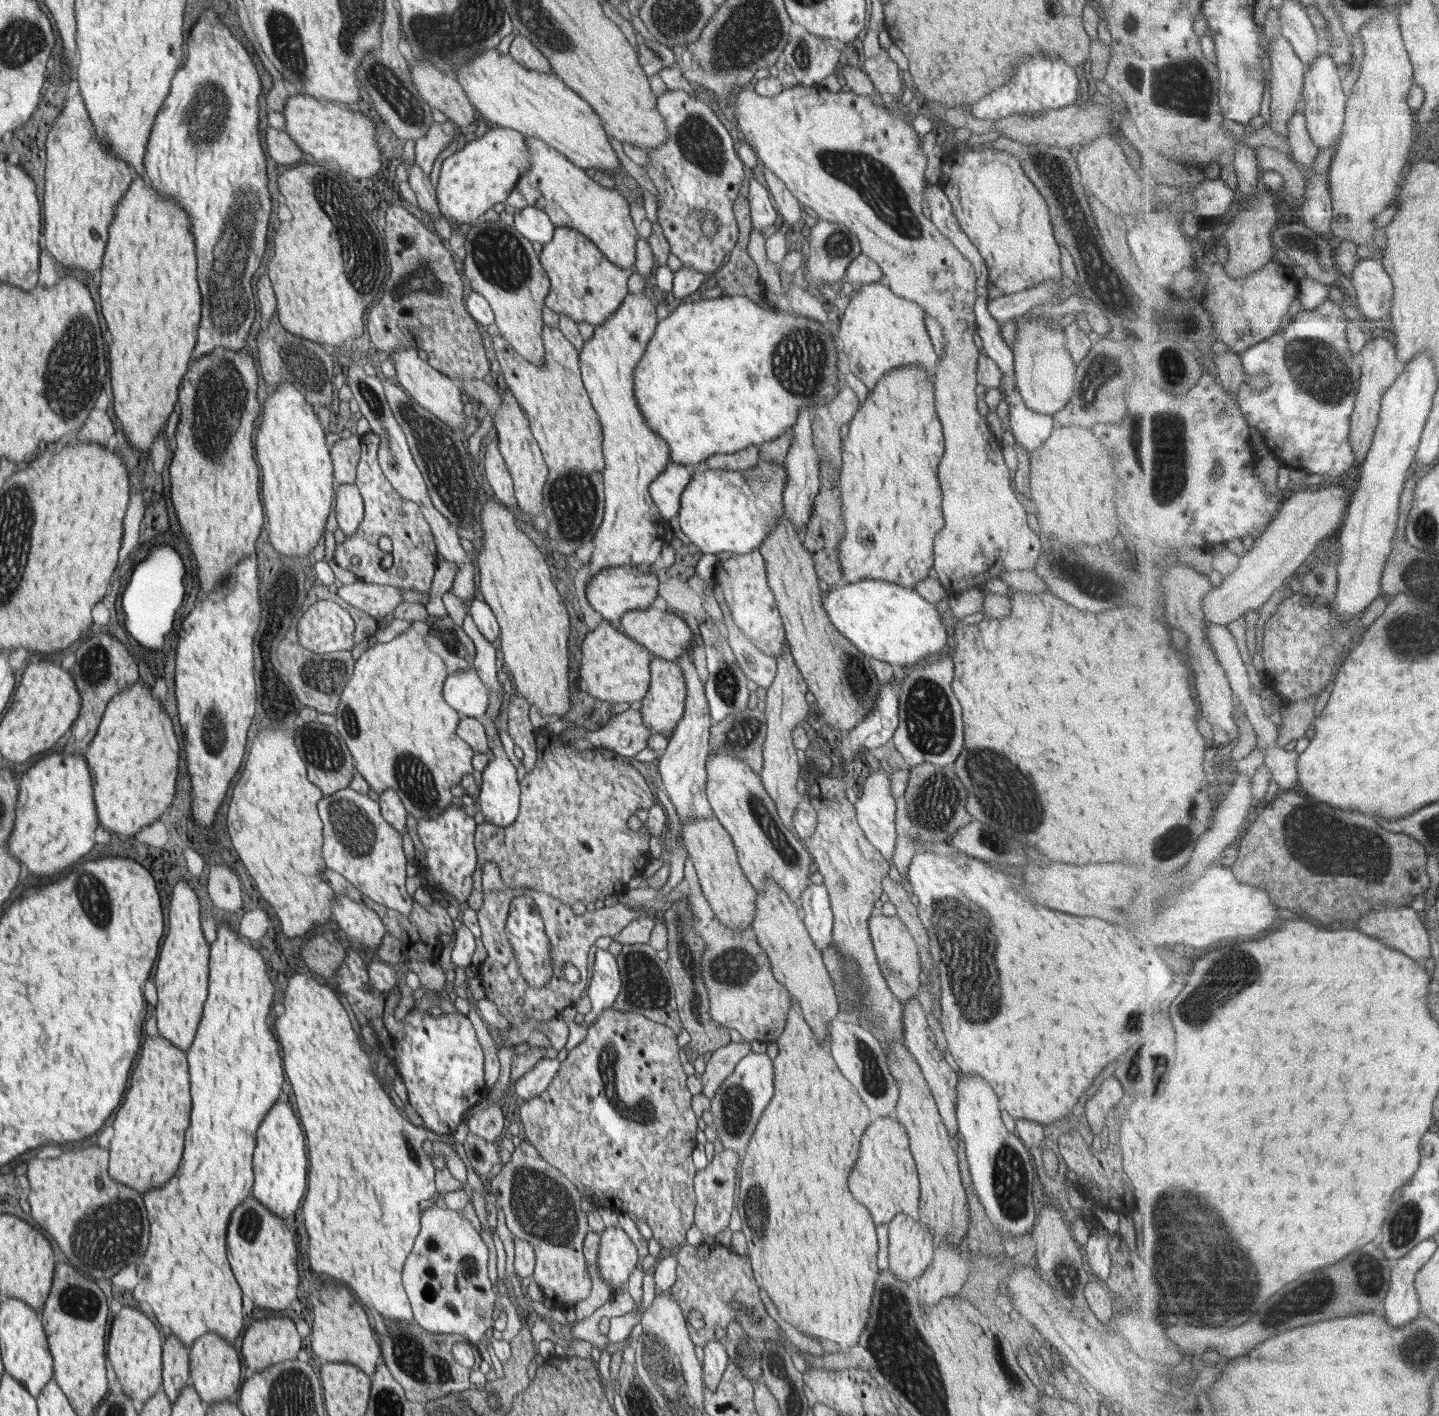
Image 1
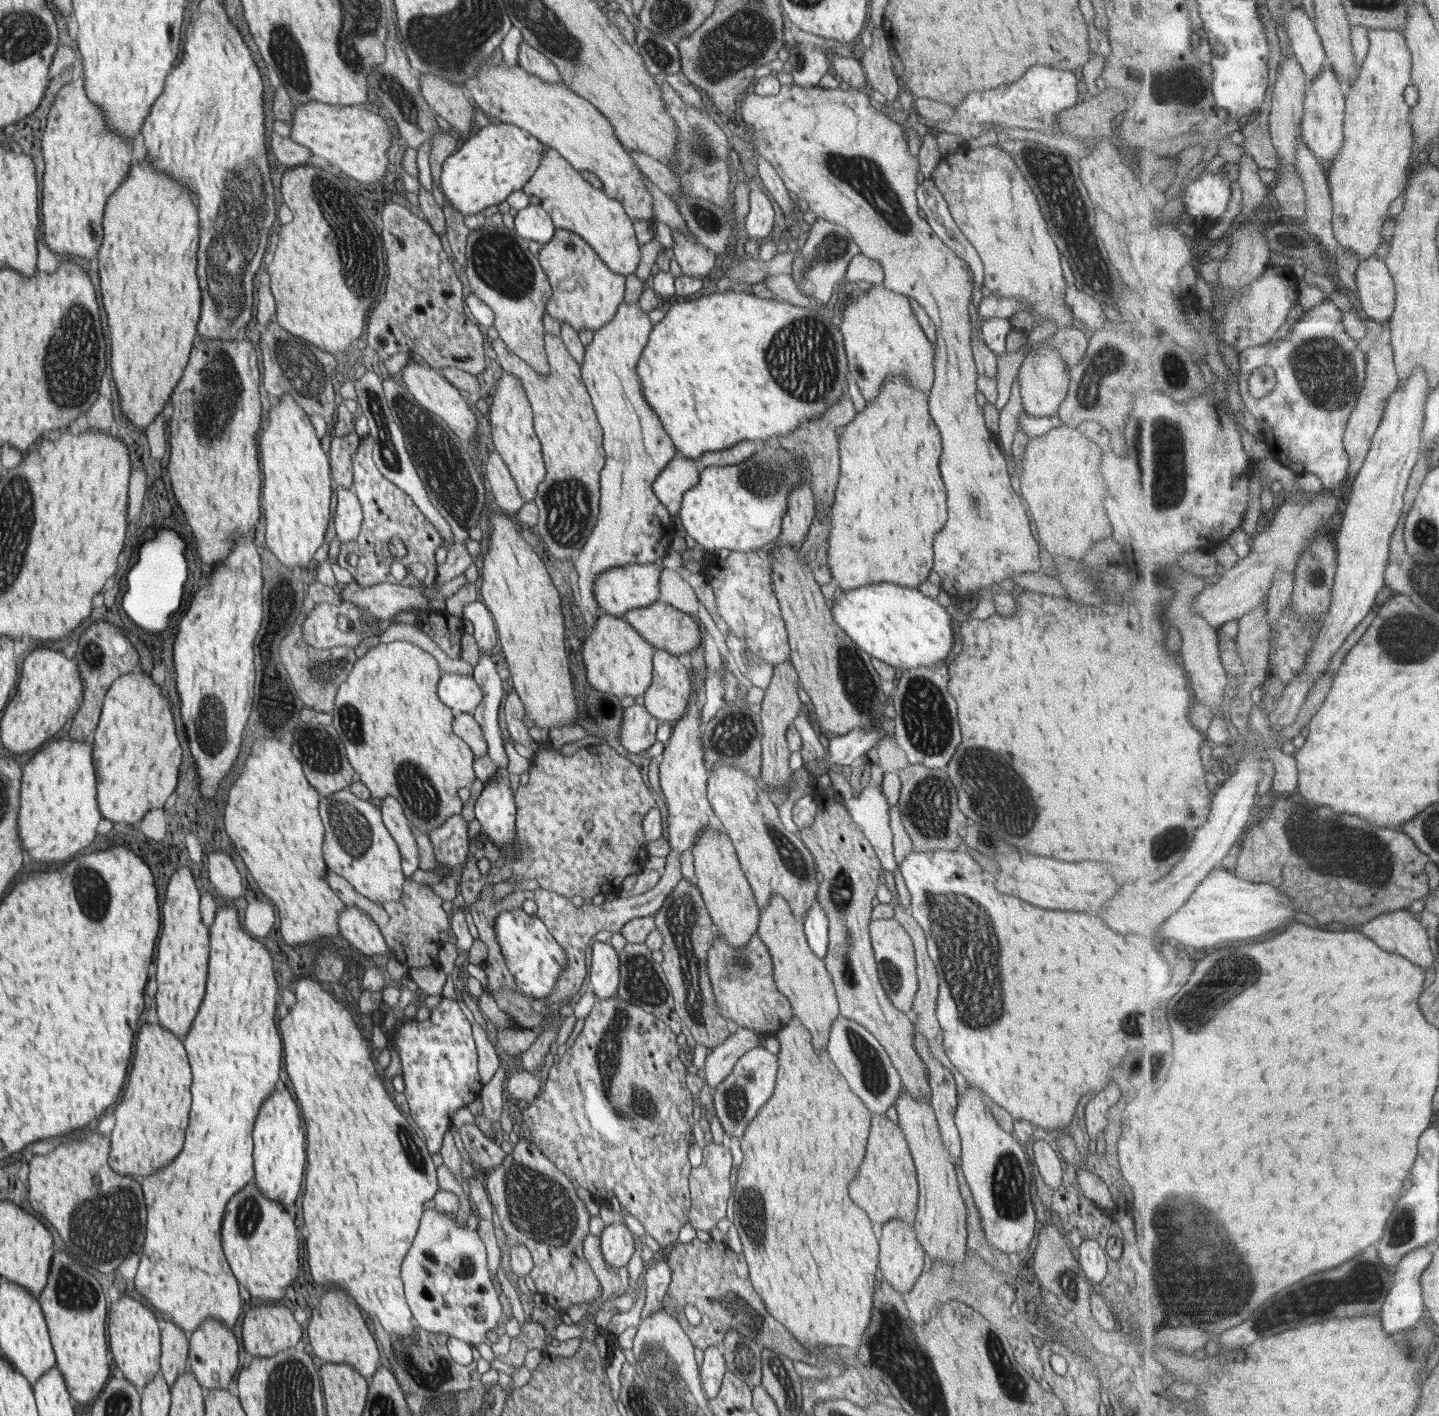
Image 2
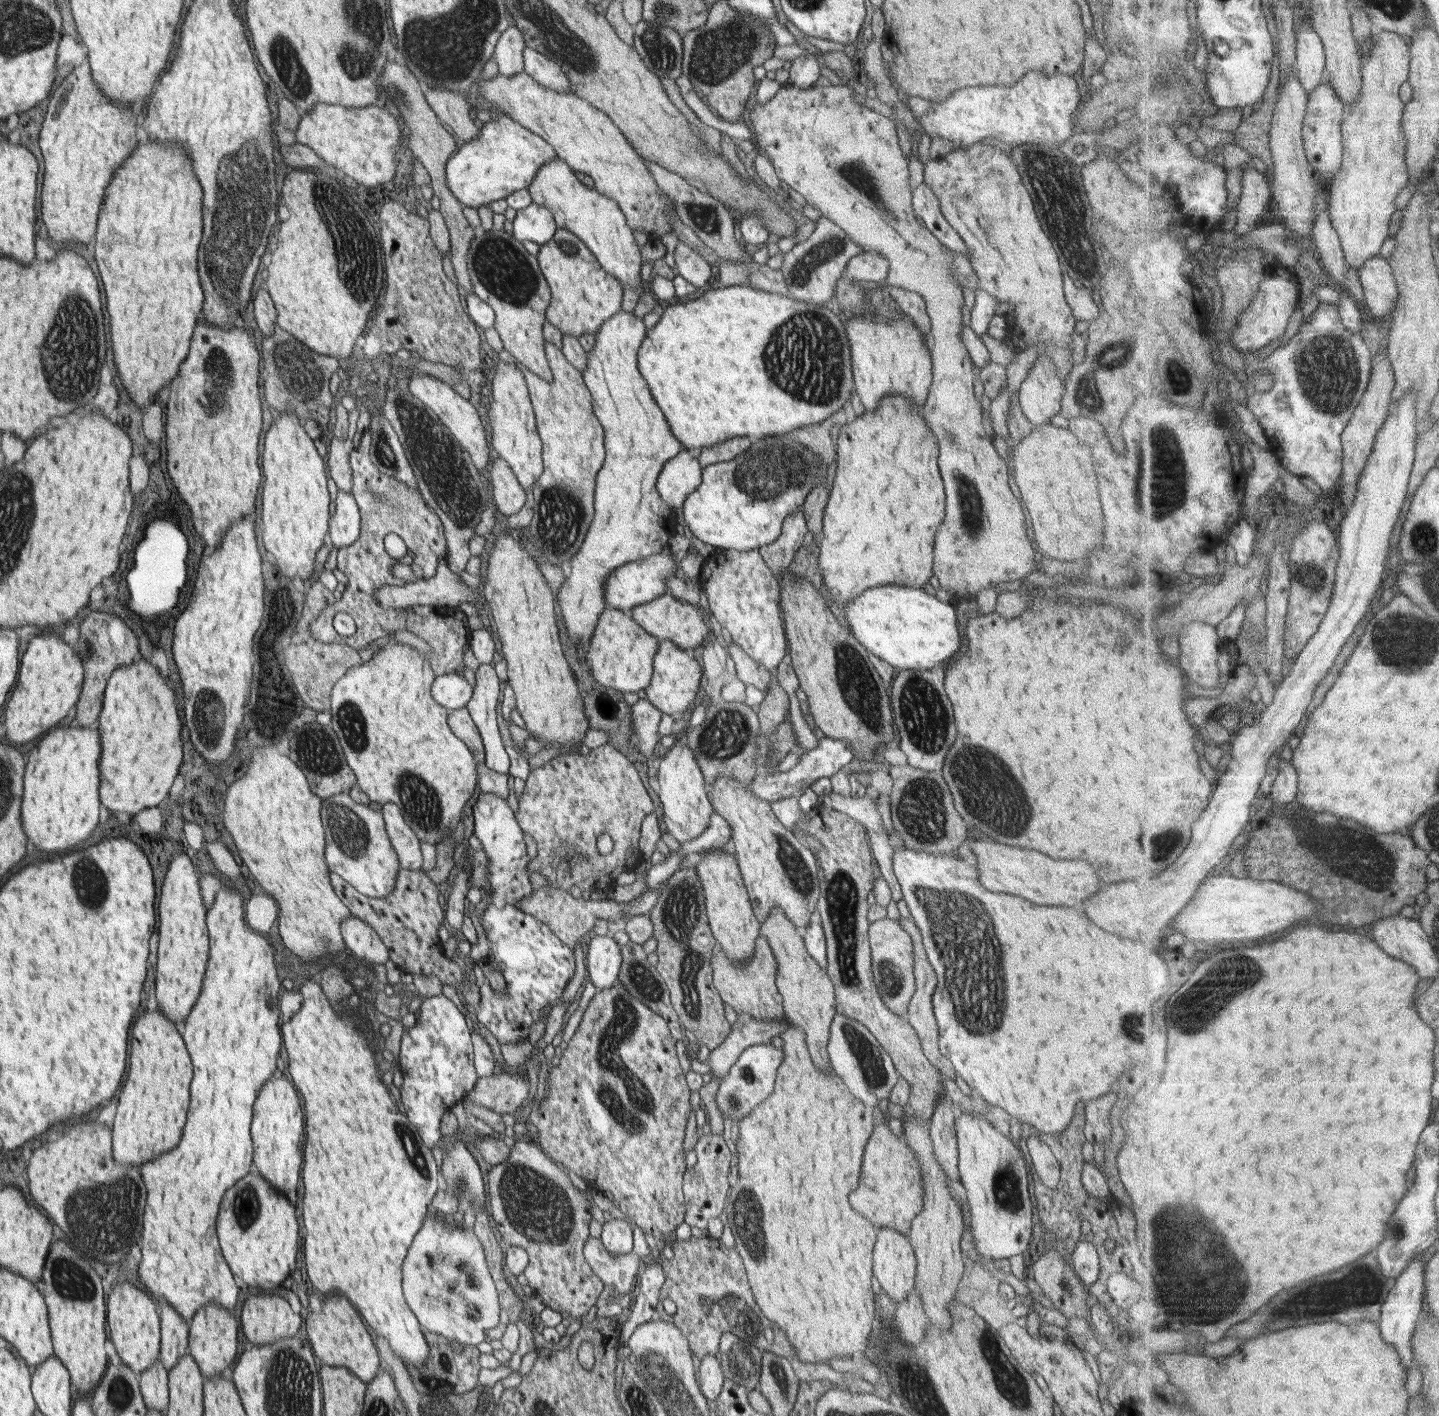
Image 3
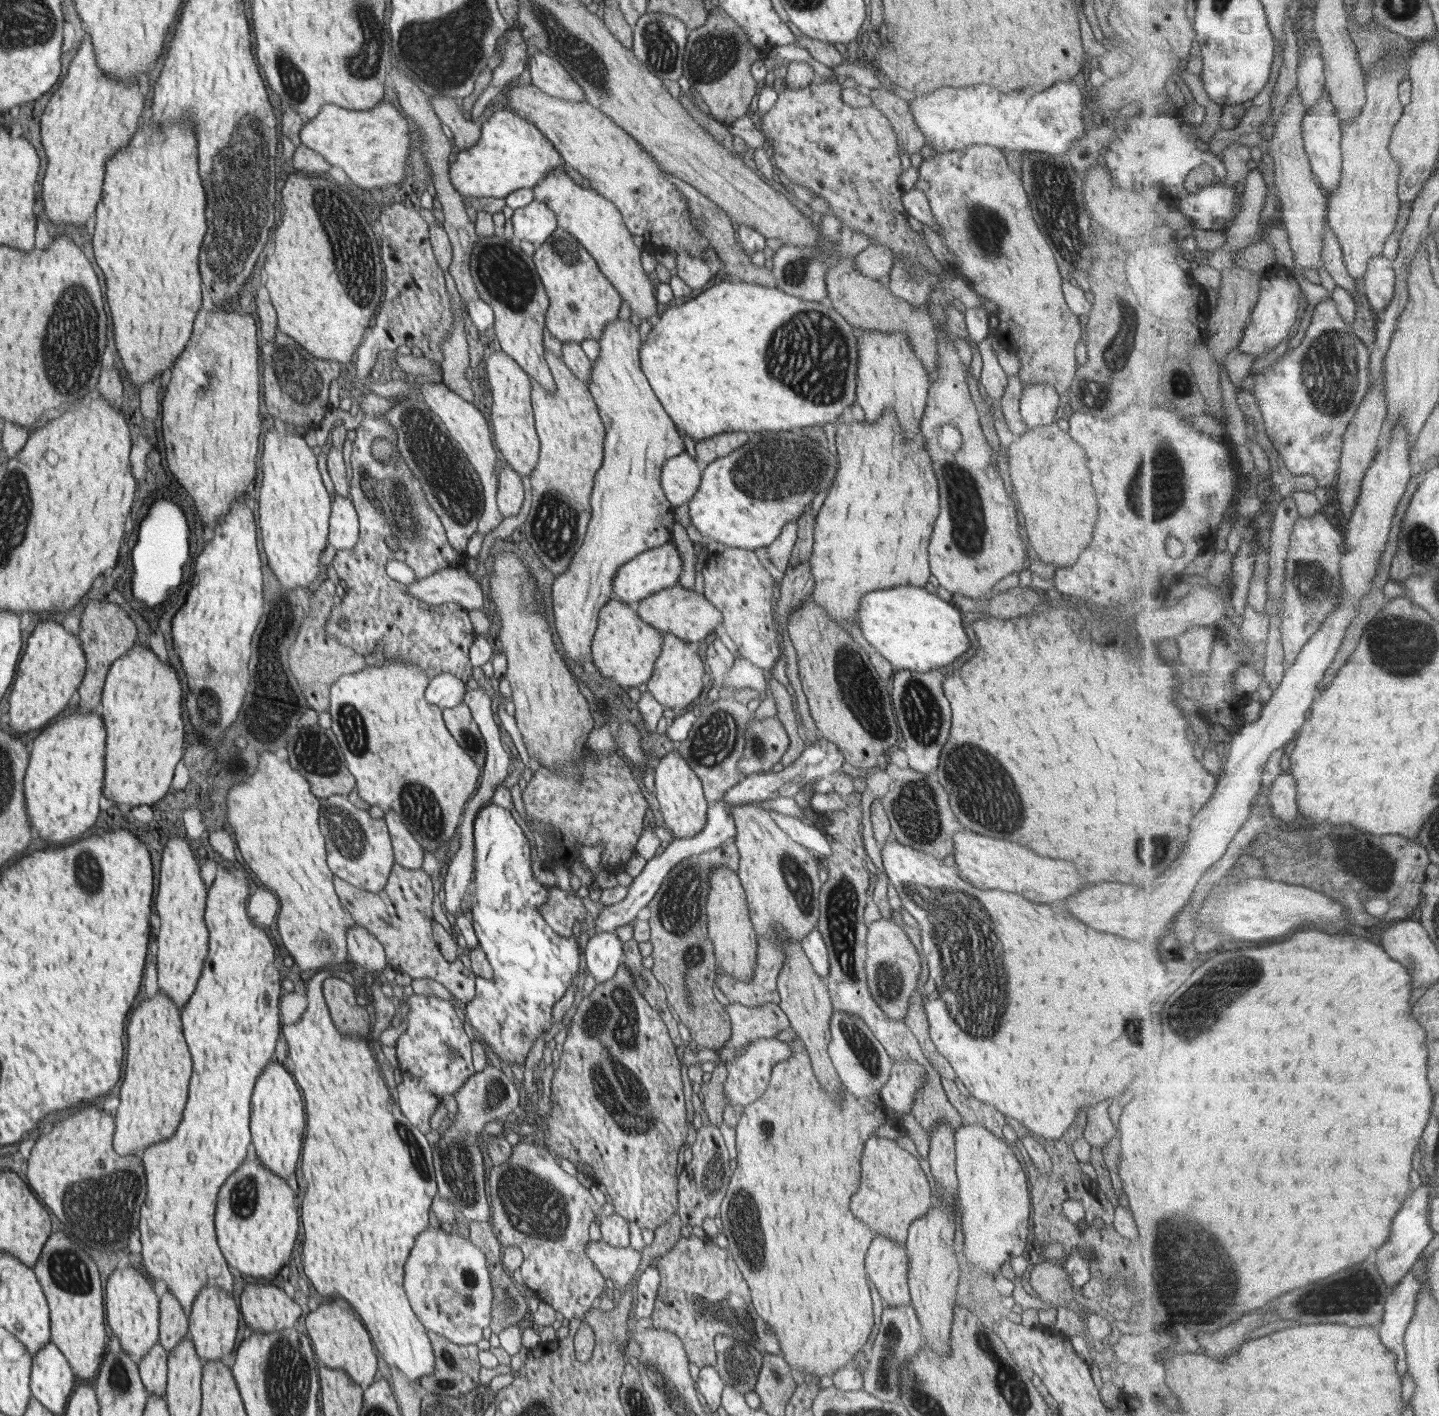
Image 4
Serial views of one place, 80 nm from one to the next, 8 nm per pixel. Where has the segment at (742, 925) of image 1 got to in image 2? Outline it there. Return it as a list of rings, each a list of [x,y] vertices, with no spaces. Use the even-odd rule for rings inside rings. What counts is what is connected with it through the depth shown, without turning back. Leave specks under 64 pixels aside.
[[[706,825],[693,840],[693,865],[696,885],[700,889],[707,911],[717,934],[722,934],[728,945],[741,947],[748,944],[749,938],[757,932],[759,906],[730,837],[722,828],[714,829]]]

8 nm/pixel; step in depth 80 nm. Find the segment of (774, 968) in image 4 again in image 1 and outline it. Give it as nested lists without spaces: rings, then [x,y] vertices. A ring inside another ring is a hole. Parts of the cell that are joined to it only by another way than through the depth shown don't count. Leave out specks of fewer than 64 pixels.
[[[688,857],[684,878],[689,882],[689,910],[693,914],[695,931],[704,940],[701,977],[708,988],[711,1017],[726,1028],[734,1028],[742,1039],[772,1043],[782,1034],[793,999],[788,989],[773,975],[764,949],[758,944],[753,927],[730,929],[715,915],[697,880],[693,862]]]

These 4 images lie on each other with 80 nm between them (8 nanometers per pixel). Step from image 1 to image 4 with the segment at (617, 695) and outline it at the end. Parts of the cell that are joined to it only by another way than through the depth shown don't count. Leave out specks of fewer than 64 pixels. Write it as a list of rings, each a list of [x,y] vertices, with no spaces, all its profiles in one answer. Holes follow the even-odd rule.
[[[613,597],[599,613],[591,645],[592,663],[605,679],[614,680],[622,689],[646,684],[661,653],[663,636],[639,617],[635,606]]]

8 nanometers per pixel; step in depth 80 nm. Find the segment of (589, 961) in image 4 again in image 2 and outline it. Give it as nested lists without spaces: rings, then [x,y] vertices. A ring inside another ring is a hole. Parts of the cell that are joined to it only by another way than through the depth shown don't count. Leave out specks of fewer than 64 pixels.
[[[596,941],[592,946],[590,984],[596,999],[617,994],[619,987],[619,956],[610,943]]]

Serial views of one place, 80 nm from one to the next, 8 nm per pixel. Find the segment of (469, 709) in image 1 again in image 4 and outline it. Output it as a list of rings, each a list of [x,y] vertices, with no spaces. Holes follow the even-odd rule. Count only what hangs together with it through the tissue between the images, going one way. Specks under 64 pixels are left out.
[[[442,673],[430,679],[424,698],[444,710],[460,705],[467,691],[465,682],[460,678],[450,673]]]

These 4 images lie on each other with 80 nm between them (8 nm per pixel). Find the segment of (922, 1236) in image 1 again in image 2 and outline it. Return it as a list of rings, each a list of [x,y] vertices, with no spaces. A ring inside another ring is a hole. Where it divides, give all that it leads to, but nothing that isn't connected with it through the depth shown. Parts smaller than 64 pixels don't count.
[[[898,1219],[883,1224],[879,1239],[879,1266],[884,1281],[908,1293],[926,1269],[927,1254],[917,1239],[913,1224]]]

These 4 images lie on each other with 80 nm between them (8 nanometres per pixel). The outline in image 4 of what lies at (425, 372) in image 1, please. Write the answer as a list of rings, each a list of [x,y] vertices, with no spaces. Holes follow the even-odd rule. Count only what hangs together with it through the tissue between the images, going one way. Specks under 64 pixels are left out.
[[[425,382],[420,386],[420,392],[431,411],[435,412],[441,418],[453,440],[459,445],[462,452],[464,452],[467,461],[473,464],[473,468],[483,484],[485,507],[477,522],[477,532],[486,535],[488,532],[492,532],[503,520],[502,513],[497,507],[498,479],[496,466],[498,466],[498,458],[496,457],[496,450],[494,450],[494,445],[492,445],[492,440],[490,439],[490,436],[492,436],[490,426],[488,426],[488,422],[475,405],[460,398],[458,394],[450,390],[443,382]]]

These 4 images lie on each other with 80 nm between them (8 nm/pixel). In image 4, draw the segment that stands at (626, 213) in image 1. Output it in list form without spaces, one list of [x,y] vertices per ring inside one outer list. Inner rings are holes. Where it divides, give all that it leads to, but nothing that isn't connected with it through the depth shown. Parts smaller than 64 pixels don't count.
[[[562,167],[548,171],[532,188],[535,200],[543,202],[557,217],[557,227],[572,236],[595,258],[601,273],[612,283],[624,302],[630,304],[632,314],[642,319],[656,320],[662,307],[655,298],[653,277],[642,269],[641,250],[624,225],[616,205],[601,197],[594,189],[578,185]]]

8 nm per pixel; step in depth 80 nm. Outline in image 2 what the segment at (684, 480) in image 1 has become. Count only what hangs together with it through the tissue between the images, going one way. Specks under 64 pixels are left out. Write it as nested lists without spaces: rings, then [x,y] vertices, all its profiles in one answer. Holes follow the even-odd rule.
[[[678,452],[656,477],[652,488],[667,511],[675,515],[681,509],[683,494],[697,485],[699,476],[696,459],[684,458]]]

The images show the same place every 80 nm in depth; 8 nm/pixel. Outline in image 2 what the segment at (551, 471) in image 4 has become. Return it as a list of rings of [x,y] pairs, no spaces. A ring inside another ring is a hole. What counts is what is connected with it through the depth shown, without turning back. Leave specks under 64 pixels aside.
[[[545,333],[545,352],[549,363],[549,373],[541,375],[528,364],[518,358],[498,338],[493,340],[493,348],[497,354],[497,361],[502,369],[515,376],[521,383],[526,393],[526,398],[533,410],[533,427],[537,437],[540,439],[541,451],[547,470],[544,480],[538,485],[538,496],[536,504],[540,508],[538,526],[536,532],[540,540],[546,544],[546,548],[556,558],[571,558],[576,550],[585,545],[590,536],[600,512],[600,473],[605,465],[605,450],[603,449],[603,430],[597,419],[591,396],[588,394],[586,385],[581,375],[581,366],[572,358],[570,351],[566,348],[561,335]]]

